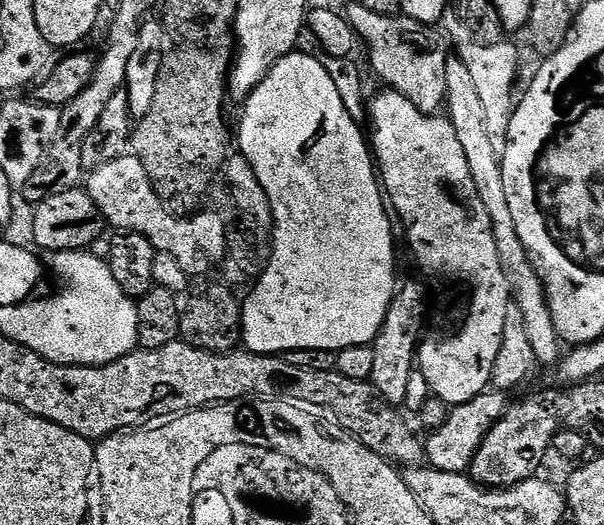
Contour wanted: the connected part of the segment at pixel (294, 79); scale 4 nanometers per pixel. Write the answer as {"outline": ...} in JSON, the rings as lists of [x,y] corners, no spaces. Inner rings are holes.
{"outline":[[[284,55],[271,69],[271,73],[267,73],[262,83],[251,92],[248,99],[244,100],[243,107],[245,112],[241,115],[241,128],[238,131],[236,128],[235,131],[235,143],[236,146],[237,143],[241,146],[238,147],[239,153],[251,165],[255,177],[259,177],[259,185],[263,185],[263,193],[267,193],[267,201],[271,201],[273,210],[273,256],[254,282],[258,283],[254,285],[253,292],[243,299],[241,343],[244,350],[252,351],[255,355],[280,356],[295,349],[327,349],[339,352],[348,347],[370,346],[387,317],[389,307],[399,290],[399,282],[397,283],[397,255],[393,252],[393,227],[389,224],[391,215],[387,210],[387,199],[375,170],[375,160],[367,142],[366,132],[357,126],[351,114],[347,113],[334,82],[317,55]]]}

